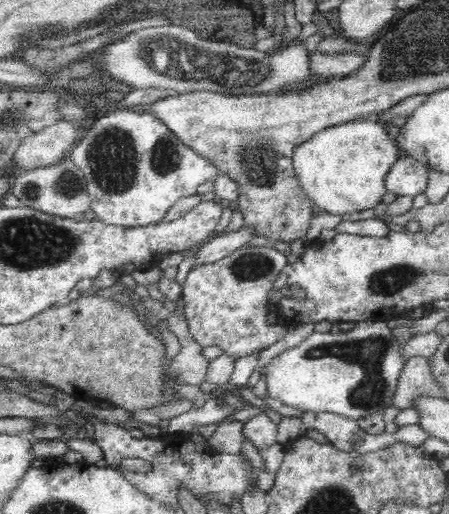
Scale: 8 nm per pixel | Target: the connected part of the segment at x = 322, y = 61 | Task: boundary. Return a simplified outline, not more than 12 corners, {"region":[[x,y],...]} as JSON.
{"region":[[313,52],[308,68],[314,78],[347,76],[366,55]]}

